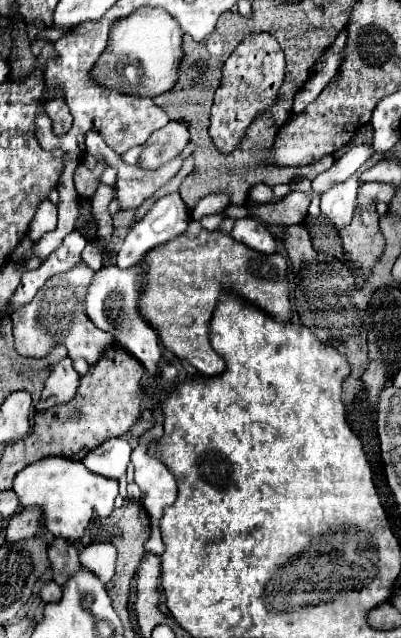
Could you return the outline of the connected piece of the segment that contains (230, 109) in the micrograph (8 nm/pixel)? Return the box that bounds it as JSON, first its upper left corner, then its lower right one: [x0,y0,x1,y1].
[209,33,283,155]

